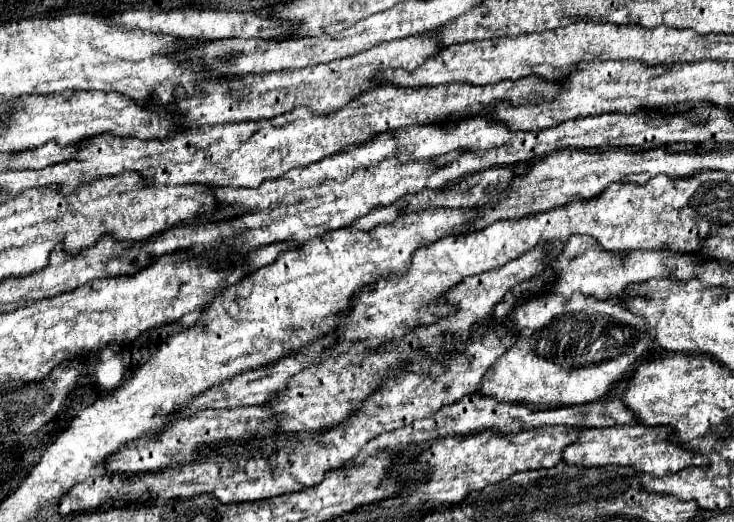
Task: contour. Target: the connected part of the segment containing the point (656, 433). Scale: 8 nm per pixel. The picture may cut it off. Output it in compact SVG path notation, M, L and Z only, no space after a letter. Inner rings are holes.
M642 423L634 425L616 425L600 429L580 429L578 439L564 447L562 461L566 465L580 467L602 467L602 465L630 465L642 473L662 477L666 473L676 473L688 465L706 465L704 457L698 457L686 449L676 447L668 441L668 427L648 427Z

